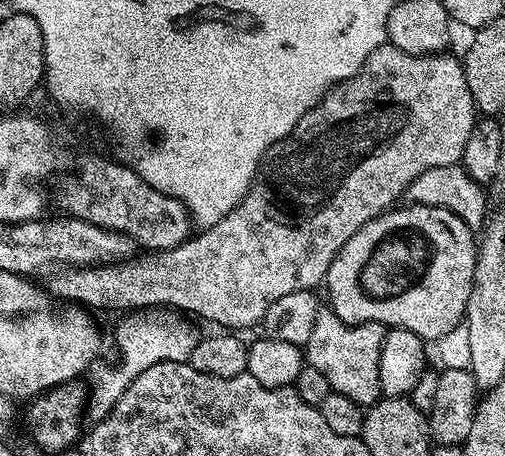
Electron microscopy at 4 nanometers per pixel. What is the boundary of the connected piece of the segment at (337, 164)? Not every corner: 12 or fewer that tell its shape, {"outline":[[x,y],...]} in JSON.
{"outline":[[375,48],[219,224],[50,276],[90,311],[229,332],[339,248],[479,111],[449,52]]}

